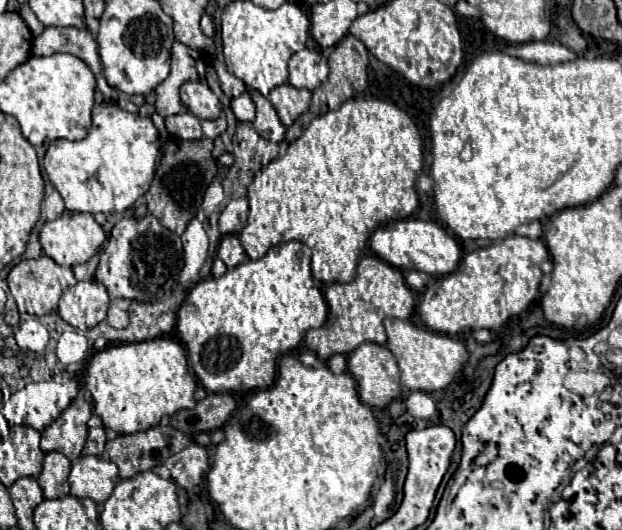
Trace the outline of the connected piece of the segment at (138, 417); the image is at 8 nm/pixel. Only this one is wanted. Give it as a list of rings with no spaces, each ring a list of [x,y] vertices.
[[[164,336],[146,340],[146,342],[136,342],[136,344],[114,344],[104,348],[102,352],[96,352],[82,374],[82,384],[92,394],[94,412],[102,418],[104,426],[112,428],[116,434],[134,434],[140,430],[148,430],[156,426],[162,416],[166,414],[170,416],[176,410],[196,406],[196,400],[194,400],[196,376],[190,374],[188,370],[186,348],[180,342]]]

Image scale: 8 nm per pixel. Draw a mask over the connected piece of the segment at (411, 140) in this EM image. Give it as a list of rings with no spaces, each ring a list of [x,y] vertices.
[[[352,98],[348,102],[344,102],[338,110],[326,112],[318,118],[314,118],[310,122],[310,126],[306,128],[306,132],[288,146],[286,154],[278,160],[272,160],[266,168],[262,168],[262,172],[256,174],[254,182],[248,186],[247,198],[250,200],[250,216],[248,216],[248,224],[244,226],[244,230],[240,232],[240,242],[246,250],[246,254],[252,260],[262,258],[272,246],[280,244],[280,238],[284,242],[288,240],[298,240],[304,242],[310,250],[312,250],[312,262],[314,262],[314,278],[320,282],[352,282],[356,276],[356,266],[358,266],[358,258],[360,258],[360,250],[366,246],[368,236],[372,234],[372,230],[376,228],[378,222],[384,222],[388,218],[408,218],[416,208],[418,208],[418,192],[416,192],[416,178],[422,172],[422,140],[418,136],[418,130],[414,126],[414,122],[410,120],[410,116],[400,110],[398,106],[384,102],[384,100],[366,100],[366,98]]]

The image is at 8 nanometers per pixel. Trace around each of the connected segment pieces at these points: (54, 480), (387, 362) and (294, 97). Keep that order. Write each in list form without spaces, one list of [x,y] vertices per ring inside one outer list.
[[[48,452],[44,458],[44,468],[38,476],[40,488],[44,490],[46,498],[64,498],[70,494],[68,474],[72,462],[62,452]]]
[[[360,344],[348,356],[348,372],[358,382],[360,400],[368,406],[384,408],[400,396],[400,370],[386,346]]]
[[[282,84],[278,88],[274,88],[268,96],[268,100],[272,102],[272,106],[276,108],[280,122],[284,126],[292,126],[292,122],[308,110],[310,106],[310,98],[312,92],[310,90],[298,90],[290,84]]]

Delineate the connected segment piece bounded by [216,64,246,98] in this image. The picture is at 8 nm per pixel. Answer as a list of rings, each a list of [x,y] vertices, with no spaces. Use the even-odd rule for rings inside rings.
[[[218,64],[218,66],[216,66],[216,74],[218,74],[218,80],[220,80],[222,92],[224,92],[226,96],[236,98],[236,96],[240,96],[240,94],[246,92],[246,84],[244,84],[240,78],[236,78],[234,74],[230,74],[224,64]]]

